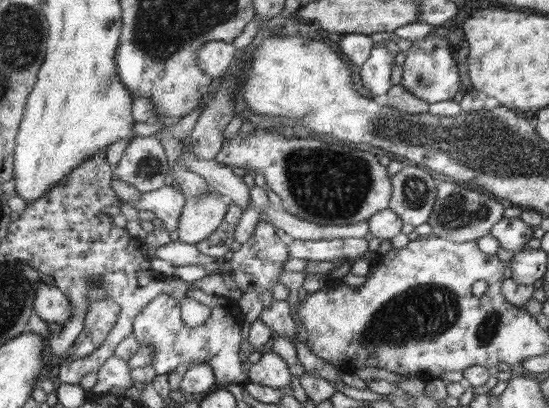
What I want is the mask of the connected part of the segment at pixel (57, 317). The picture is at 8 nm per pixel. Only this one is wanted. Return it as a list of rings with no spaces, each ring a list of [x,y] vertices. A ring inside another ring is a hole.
[[[40,280],[36,294],[34,310],[44,322],[63,325],[74,316],[69,297],[56,285],[48,285]]]

